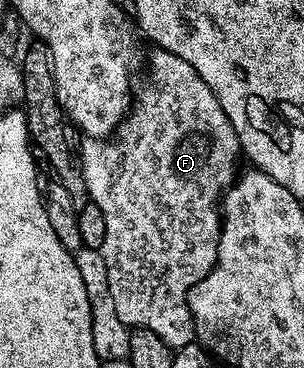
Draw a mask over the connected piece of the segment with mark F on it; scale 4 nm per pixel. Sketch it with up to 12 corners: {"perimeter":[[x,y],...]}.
{"perimeter":[[145,59],[84,138],[126,327],[195,339],[239,138],[197,69]]}

